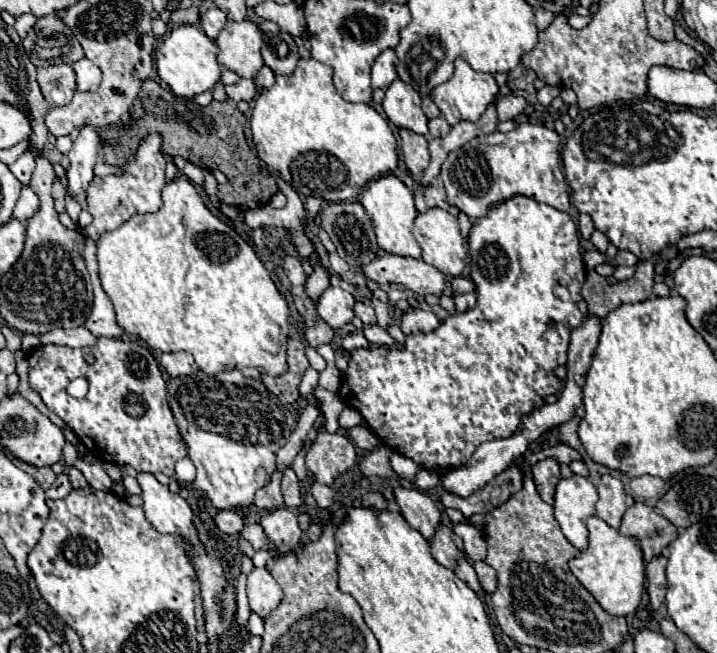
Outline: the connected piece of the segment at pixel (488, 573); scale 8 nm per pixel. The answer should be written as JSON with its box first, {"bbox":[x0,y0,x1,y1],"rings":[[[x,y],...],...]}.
{"bbox":[474,561,496,595],"rings":[[[484,561],[474,563],[474,569],[476,569],[478,581],[480,581],[480,585],[482,585],[484,593],[488,593],[488,595],[490,595],[490,593],[496,589],[496,573],[494,573],[494,569],[492,569],[490,565],[486,565]]]}

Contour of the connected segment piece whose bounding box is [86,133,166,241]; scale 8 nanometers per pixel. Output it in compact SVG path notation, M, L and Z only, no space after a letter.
M152 133L140 141L132 159L122 165L122 175L94 177L86 191L88 193L86 205L90 215L94 217L94 221L86 227L86 235L96 241L98 235L120 227L124 221L132 219L134 215L156 213L162 207L160 191L166 183L164 169L166 169L166 159L162 155L162 137L158 133Z

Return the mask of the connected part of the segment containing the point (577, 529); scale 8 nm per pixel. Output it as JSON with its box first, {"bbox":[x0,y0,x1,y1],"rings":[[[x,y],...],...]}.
{"bbox":[556,475,598,549],"rings":[[[572,475],[560,479],[556,485],[556,521],[560,523],[566,539],[576,547],[584,549],[588,539],[586,519],[594,515],[594,503],[598,501],[598,491],[588,477]]]}

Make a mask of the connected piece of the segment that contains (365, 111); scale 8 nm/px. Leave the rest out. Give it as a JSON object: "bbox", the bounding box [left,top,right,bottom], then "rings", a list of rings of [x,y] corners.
{"bbox":[250,57,398,201],"rings":[[[314,57],[300,59],[292,75],[278,75],[276,83],[256,97],[250,127],[256,153],[266,167],[292,183],[298,193],[318,195],[324,201],[354,199],[370,179],[394,171],[398,165],[396,137],[386,119],[370,105],[344,101],[332,85],[332,67]]]}

